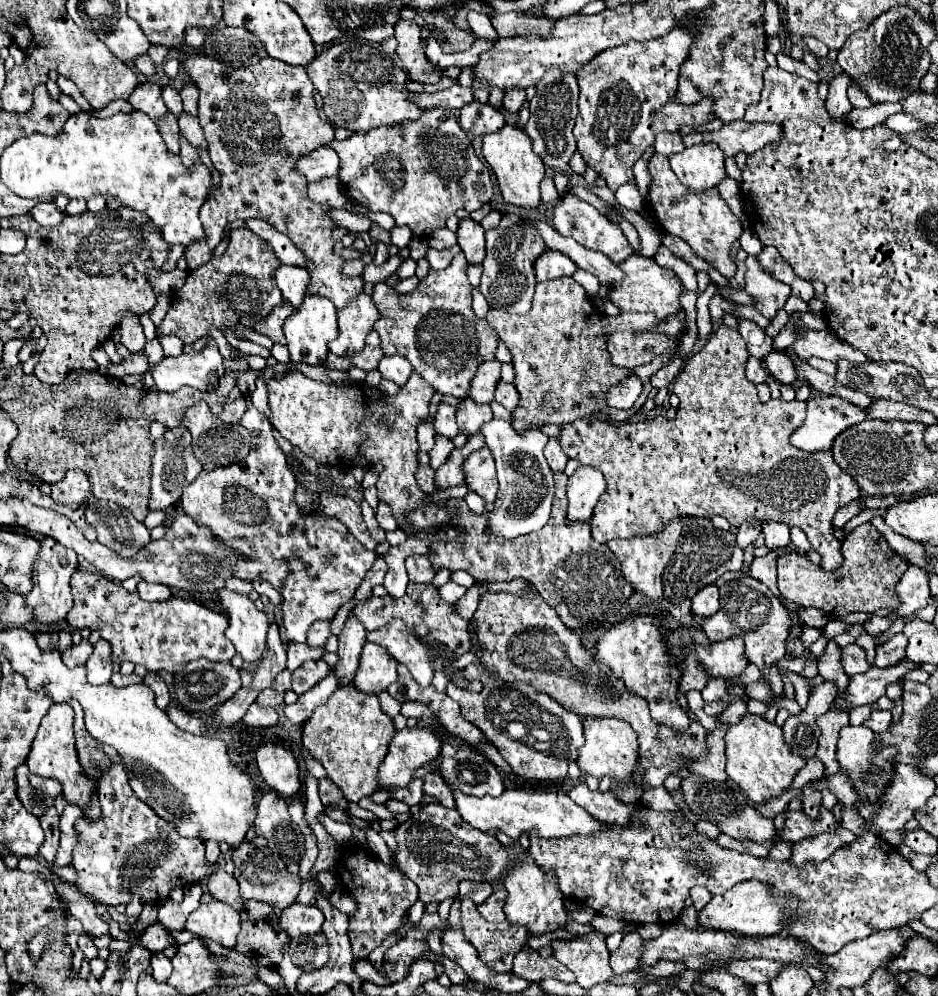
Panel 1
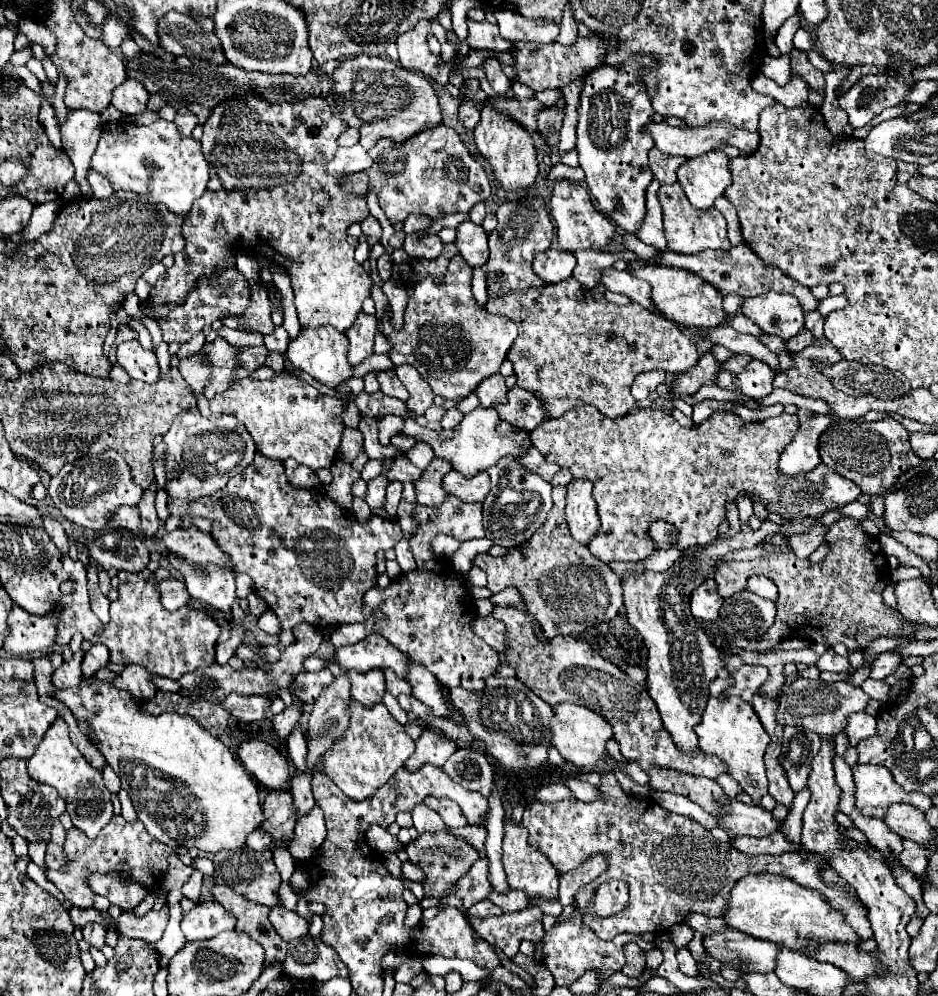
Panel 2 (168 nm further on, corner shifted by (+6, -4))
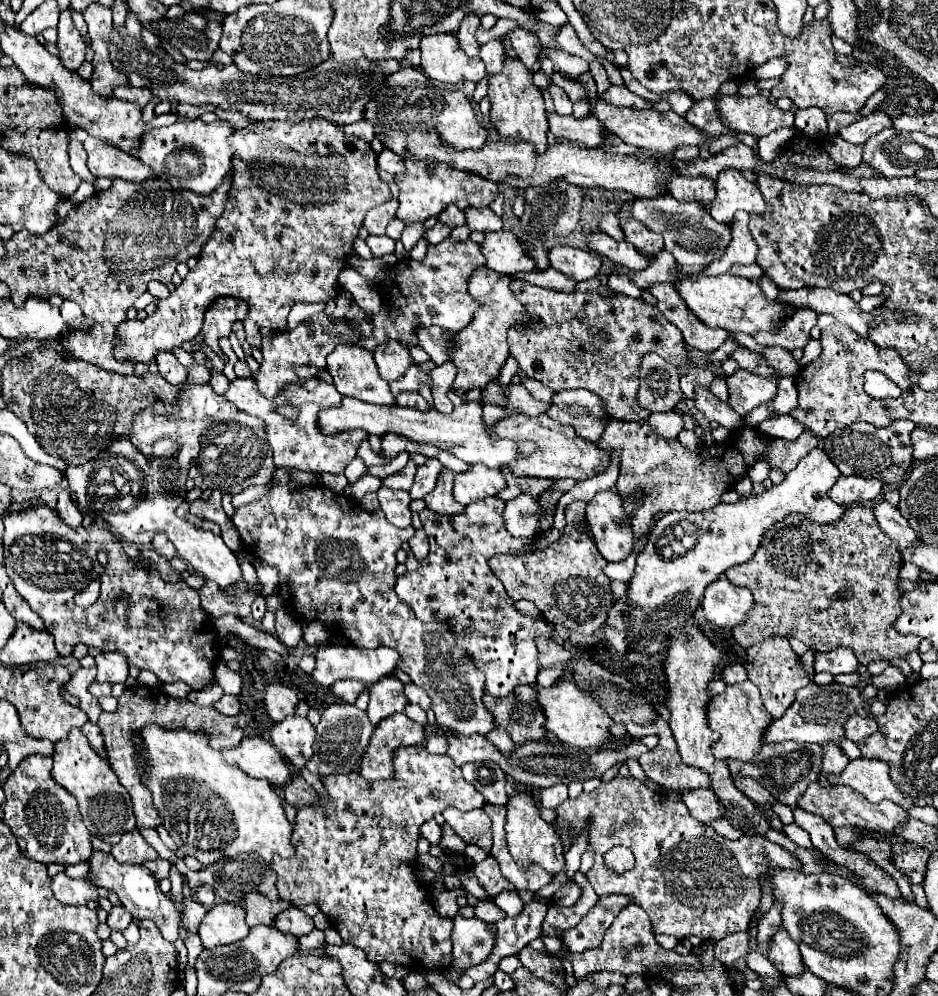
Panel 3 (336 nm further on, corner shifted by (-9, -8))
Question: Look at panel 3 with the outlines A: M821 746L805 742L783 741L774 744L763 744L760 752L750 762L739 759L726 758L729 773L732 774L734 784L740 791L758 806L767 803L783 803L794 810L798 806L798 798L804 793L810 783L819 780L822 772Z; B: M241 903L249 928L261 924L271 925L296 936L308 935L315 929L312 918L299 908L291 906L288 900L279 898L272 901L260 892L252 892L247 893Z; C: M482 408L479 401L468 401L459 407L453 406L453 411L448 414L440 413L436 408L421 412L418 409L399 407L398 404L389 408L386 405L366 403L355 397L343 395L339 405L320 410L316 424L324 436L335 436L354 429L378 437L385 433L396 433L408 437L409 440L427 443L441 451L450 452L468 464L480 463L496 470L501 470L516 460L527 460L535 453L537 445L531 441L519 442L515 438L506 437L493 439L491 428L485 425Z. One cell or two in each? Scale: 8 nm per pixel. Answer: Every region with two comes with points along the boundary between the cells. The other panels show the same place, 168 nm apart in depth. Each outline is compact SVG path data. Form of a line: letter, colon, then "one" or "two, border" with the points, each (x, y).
A: two, border (733, 779), (750, 776), (757, 780), (777, 800)
B: two, border (291, 906), (280, 911), (273, 918), (274, 925)
C: one

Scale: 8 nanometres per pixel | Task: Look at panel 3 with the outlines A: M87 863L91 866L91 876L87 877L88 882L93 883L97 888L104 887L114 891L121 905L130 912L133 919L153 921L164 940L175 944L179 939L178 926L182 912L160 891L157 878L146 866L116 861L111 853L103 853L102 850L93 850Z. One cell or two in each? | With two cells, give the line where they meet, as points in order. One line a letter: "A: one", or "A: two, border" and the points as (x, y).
A: one

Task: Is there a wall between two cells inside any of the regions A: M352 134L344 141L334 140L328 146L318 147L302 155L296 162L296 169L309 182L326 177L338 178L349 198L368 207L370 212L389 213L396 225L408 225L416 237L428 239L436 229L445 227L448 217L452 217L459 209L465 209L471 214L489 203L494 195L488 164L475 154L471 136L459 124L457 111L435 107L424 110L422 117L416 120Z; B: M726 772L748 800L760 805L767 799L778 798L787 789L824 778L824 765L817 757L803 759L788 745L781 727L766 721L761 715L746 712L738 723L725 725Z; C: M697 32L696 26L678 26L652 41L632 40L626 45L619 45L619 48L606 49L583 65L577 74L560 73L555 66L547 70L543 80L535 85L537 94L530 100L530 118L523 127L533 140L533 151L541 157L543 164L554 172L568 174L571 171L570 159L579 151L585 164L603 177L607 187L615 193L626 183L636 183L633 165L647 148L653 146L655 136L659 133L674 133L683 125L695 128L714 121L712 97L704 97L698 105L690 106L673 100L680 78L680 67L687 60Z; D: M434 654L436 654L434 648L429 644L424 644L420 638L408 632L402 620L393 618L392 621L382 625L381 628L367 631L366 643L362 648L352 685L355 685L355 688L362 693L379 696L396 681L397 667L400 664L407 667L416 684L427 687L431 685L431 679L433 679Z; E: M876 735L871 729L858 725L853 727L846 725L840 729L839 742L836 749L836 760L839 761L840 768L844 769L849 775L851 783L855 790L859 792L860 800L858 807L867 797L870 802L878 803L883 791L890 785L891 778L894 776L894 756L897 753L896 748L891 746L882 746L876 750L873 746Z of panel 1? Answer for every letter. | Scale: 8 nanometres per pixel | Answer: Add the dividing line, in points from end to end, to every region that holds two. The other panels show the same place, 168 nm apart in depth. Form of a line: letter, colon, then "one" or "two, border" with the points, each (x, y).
A: two, border (328, 146), (338, 154), (338, 177)
B: two, border (806, 760), (793, 776), (790, 787)
C: two, border (576, 74), (579, 87), (577, 98), (578, 113), (574, 118), (572, 128), (576, 150)
D: two, border (366, 642), (372, 642), (381, 646), (397, 664)
E: one

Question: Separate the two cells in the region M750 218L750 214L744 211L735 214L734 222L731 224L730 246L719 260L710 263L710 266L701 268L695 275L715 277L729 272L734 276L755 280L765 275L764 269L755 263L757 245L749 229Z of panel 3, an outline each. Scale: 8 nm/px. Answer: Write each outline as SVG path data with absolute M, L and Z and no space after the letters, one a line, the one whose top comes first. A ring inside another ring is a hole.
M744 211L735 214L734 222L731 224L732 241L730 246L719 260L710 263L710 266L701 268L695 275L715 277L729 272L730 267L734 264L755 263L757 245L749 229L750 218L750 214Z
M757 263L750 265L734 264L729 269L729 273L734 276L747 277L748 279L759 280L763 277L764 269Z

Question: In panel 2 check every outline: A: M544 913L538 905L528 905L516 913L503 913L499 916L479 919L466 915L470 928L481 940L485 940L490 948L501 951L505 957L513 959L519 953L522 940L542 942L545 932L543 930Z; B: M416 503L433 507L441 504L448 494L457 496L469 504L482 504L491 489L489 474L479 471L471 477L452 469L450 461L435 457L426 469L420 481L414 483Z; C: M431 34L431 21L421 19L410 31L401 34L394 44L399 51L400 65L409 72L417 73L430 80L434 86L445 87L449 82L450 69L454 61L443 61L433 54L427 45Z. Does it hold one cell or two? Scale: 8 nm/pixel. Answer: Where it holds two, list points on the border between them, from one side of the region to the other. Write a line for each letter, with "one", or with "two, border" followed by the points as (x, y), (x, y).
A: one
B: two, border (452, 470), (442, 479), (444, 490), (448, 493)
C: one

